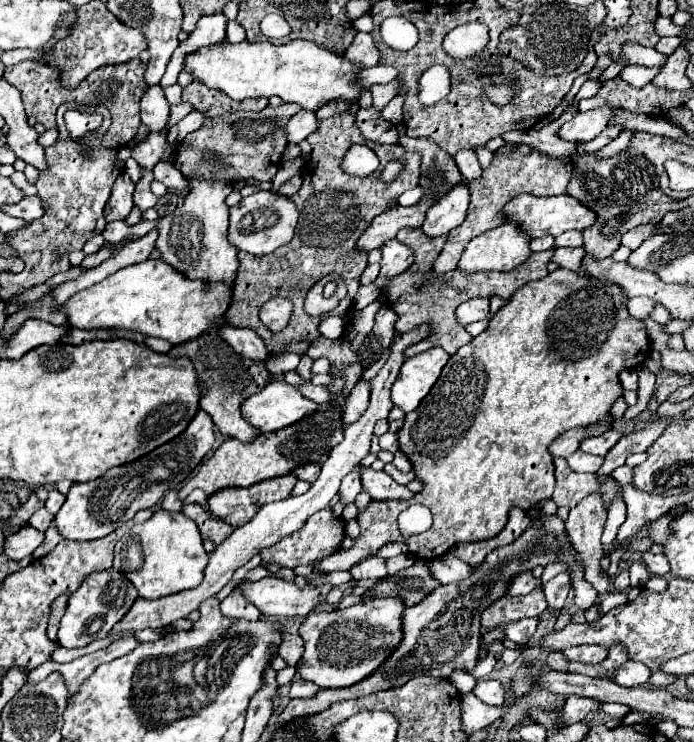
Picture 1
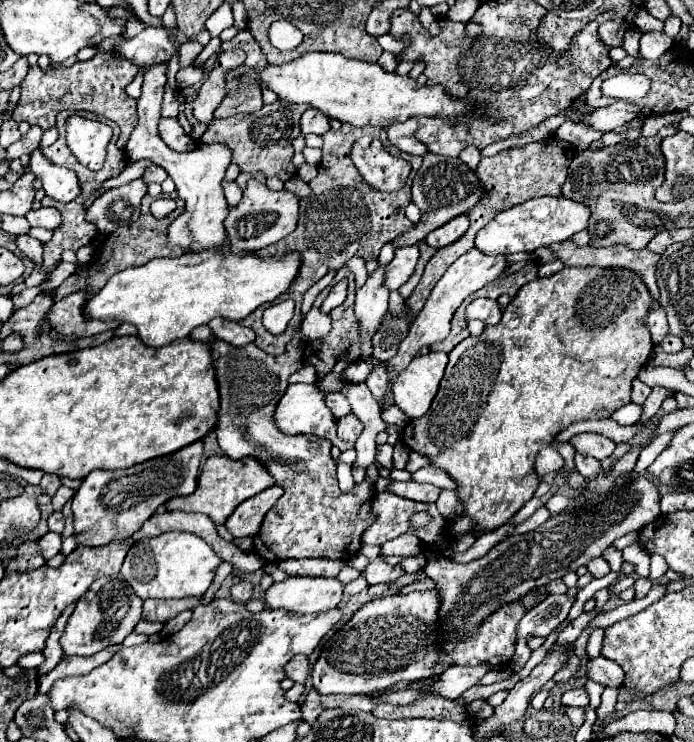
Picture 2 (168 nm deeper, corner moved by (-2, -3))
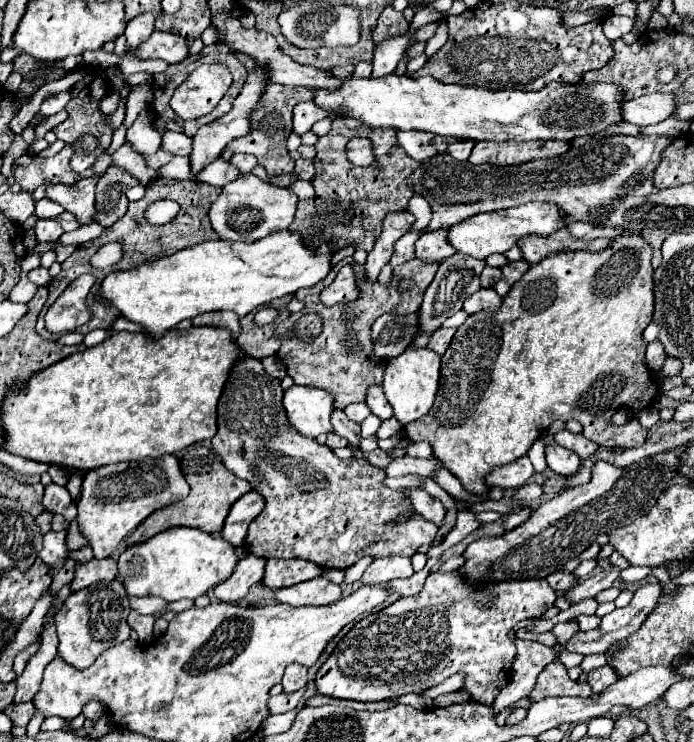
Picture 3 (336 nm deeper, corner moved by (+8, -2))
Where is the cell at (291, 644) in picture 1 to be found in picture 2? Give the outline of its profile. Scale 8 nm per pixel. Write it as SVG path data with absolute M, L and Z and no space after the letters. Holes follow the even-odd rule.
M294 655L286 665L286 677L296 683L306 683L308 679L308 657L306 655Z

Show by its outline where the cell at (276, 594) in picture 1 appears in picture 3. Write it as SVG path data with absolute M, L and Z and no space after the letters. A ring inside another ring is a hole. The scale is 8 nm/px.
M324 576L276 592L278 602L290 606L326 606L338 602L340 596L342 596L340 584L334 584Z

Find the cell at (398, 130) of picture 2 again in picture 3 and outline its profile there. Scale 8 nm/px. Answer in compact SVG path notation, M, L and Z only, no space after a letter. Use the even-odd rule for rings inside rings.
M398 132L398 144L410 158L418 162L424 162L438 154L436 148L432 146L432 140L434 136L428 132Z

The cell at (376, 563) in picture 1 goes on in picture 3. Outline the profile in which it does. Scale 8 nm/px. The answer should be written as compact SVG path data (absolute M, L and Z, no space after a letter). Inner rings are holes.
M392 556L392 558L382 558L382 560L374 560L364 576L362 576L362 584L386 584L394 578L408 578L412 576L412 564L410 558L402 558L402 556Z

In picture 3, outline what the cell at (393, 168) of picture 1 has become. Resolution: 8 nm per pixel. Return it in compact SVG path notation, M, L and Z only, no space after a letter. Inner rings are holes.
M354 138L354 140L350 140L350 144L346 146L346 154L348 154L348 160L354 166L370 166L374 162L372 144L366 138Z

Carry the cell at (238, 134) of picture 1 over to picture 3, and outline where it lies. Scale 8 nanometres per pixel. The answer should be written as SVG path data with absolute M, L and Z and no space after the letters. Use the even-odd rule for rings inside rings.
M268 84L266 92L262 96L262 108L258 108L258 112L254 112L254 128L250 132L250 136L244 138L236 138L230 142L230 150L232 152L246 152L246 154L254 154L258 158L258 164L266 168L266 172L270 176L280 176L280 174L288 174L294 170L294 160L290 158L288 150L286 150L286 140L292 132L292 108L298 102L306 102L314 98L314 90L308 88L286 88L284 84Z

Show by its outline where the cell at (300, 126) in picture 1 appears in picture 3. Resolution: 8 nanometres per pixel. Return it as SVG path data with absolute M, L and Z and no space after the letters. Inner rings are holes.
M314 100L310 102L300 102L294 106L294 132L296 134L304 134L308 132L318 120L330 116L330 112L326 112L324 108L320 108Z

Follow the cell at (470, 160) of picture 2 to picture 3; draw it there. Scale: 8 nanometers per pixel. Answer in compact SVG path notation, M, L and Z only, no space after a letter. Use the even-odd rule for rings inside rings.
M458 140L458 142L450 144L446 152L448 152L454 160L462 160L462 162L464 162L464 160L468 160L472 148L474 148L474 140Z

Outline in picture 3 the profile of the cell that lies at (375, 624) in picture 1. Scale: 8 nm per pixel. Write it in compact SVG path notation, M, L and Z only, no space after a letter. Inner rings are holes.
M458 570L454 572L432 572L424 584L424 590L412 598L400 598L394 604L362 618L354 626L354 638L348 634L344 638L344 652L334 650L332 656L322 664L316 676L316 688L322 696L358 700L358 702L378 702L390 700L402 694L420 694L444 682L456 672L464 672L462 692L468 692L474 702L492 706L500 690L508 684L512 662L516 656L516 624L526 618L542 616L552 608L556 592L546 580L506 580L478 584L466 580Z

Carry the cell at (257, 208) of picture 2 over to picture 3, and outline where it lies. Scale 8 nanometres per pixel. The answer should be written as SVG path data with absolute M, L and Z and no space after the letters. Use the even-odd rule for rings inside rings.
M244 174L236 182L230 182L222 188L222 194L210 208L210 222L222 240L254 242L278 228L288 228L294 220L296 206L298 196L288 188L278 188L256 178L254 174Z

